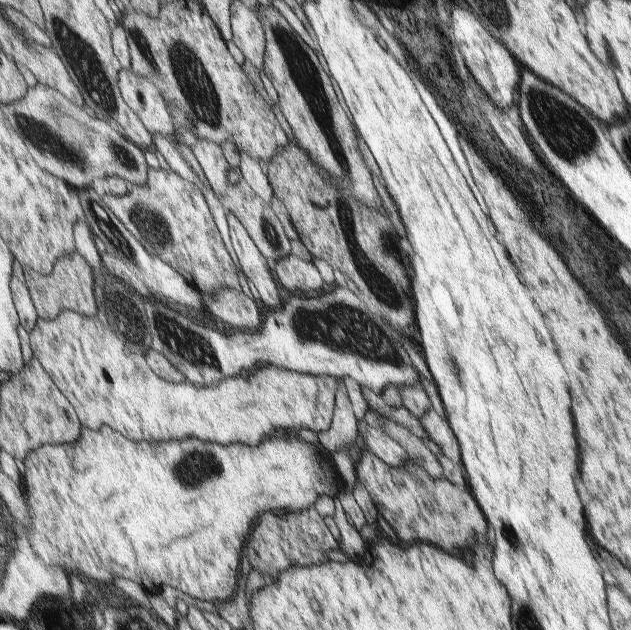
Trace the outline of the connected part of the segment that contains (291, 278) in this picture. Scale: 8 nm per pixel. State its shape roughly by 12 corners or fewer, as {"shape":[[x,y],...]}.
{"shape":[[290,254],[275,261],[288,292],[318,292],[323,280],[313,262]]}

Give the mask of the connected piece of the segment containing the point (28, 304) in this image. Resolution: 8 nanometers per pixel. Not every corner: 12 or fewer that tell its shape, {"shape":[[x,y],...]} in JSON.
{"shape":[[16,259],[12,286],[22,324],[34,332],[40,316]]}

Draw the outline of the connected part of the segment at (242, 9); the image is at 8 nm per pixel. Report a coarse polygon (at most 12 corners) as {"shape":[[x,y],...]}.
{"shape":[[232,6],[235,41],[245,60],[262,71],[265,32],[257,12]]}

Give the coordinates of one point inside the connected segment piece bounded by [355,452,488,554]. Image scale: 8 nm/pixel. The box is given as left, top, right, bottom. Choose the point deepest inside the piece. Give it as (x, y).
(418, 507)

